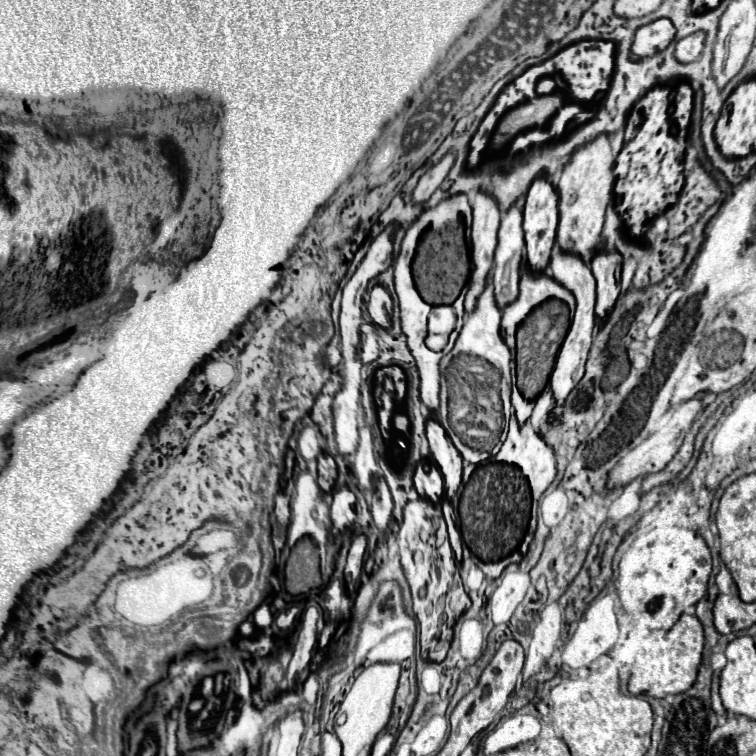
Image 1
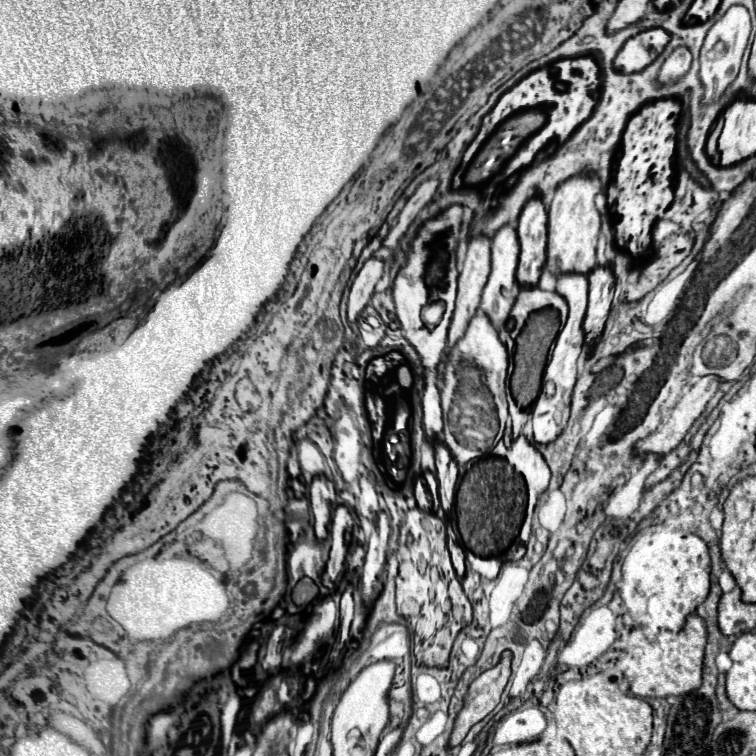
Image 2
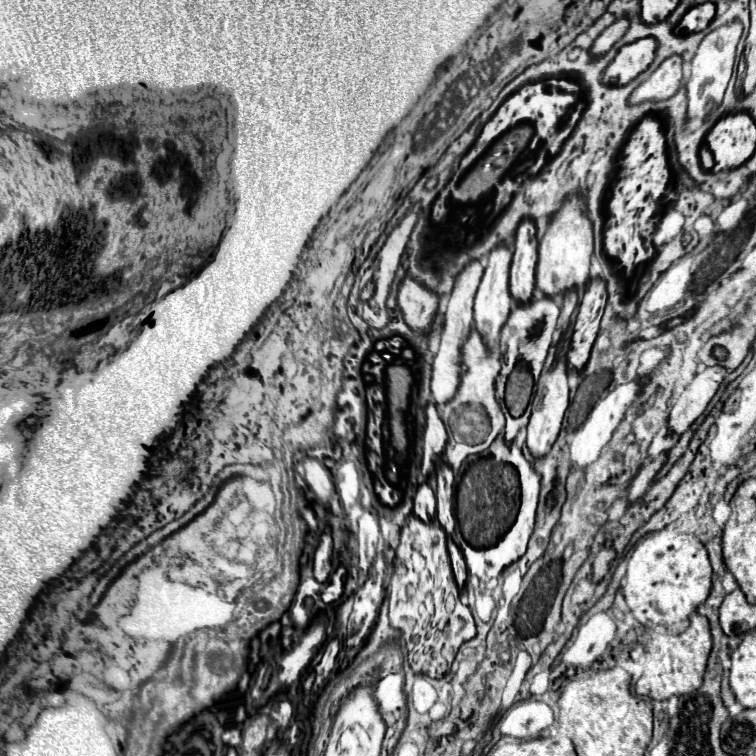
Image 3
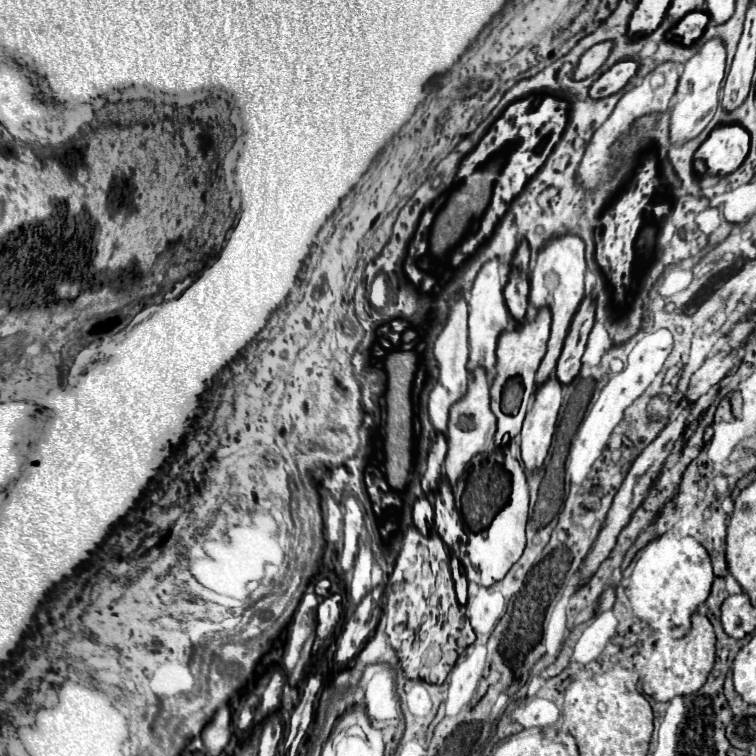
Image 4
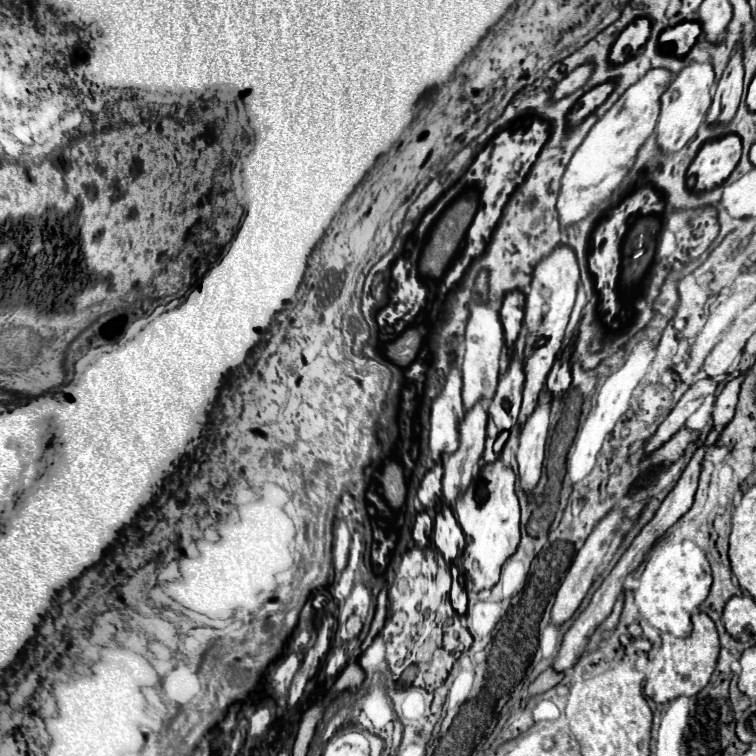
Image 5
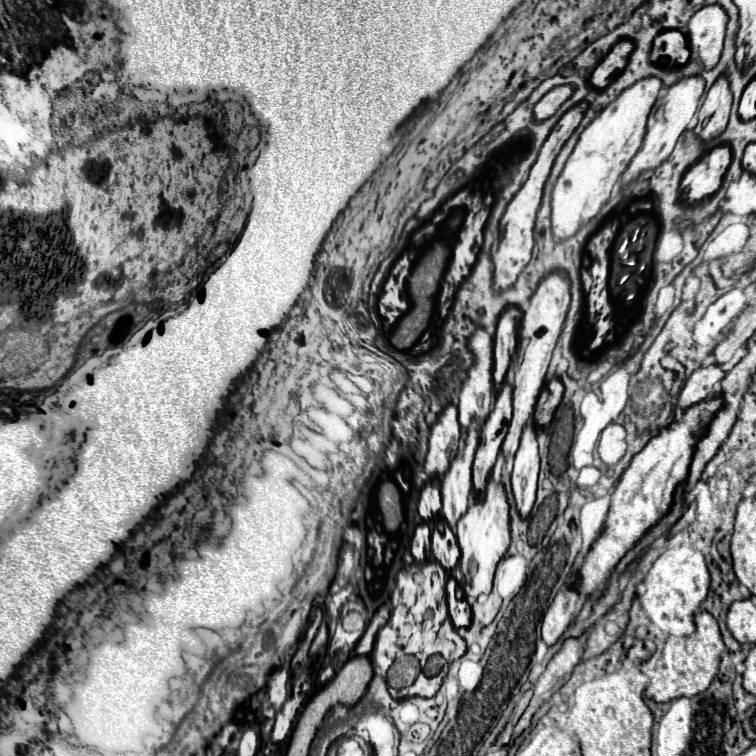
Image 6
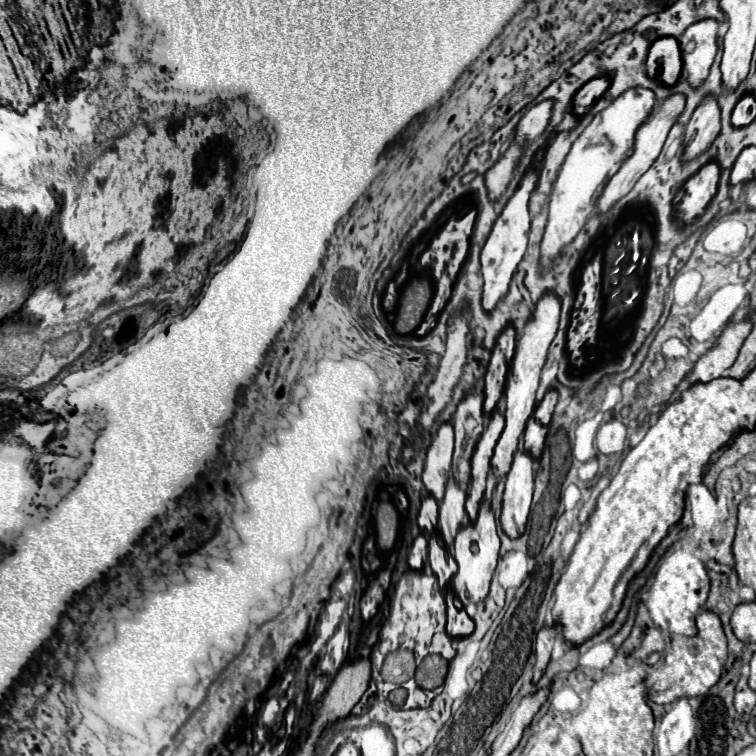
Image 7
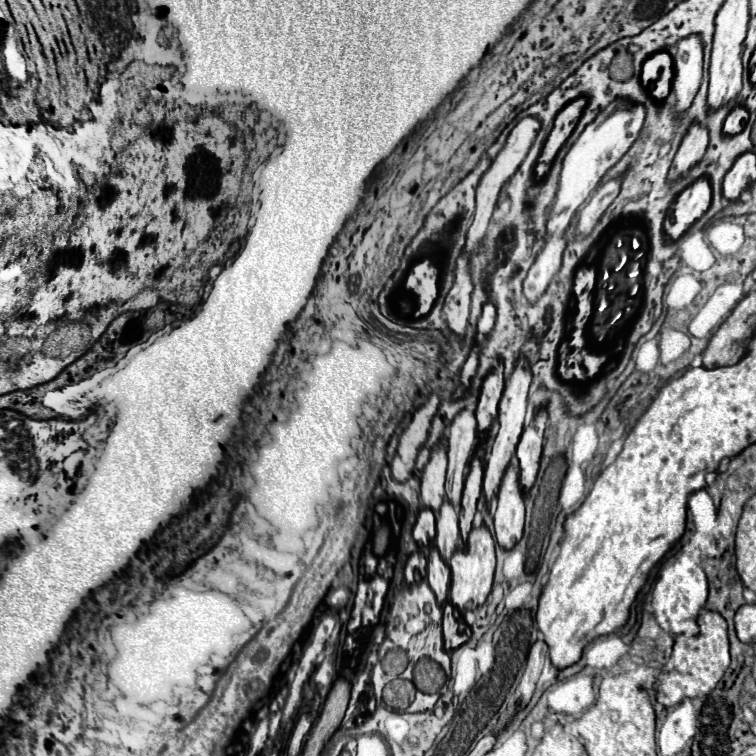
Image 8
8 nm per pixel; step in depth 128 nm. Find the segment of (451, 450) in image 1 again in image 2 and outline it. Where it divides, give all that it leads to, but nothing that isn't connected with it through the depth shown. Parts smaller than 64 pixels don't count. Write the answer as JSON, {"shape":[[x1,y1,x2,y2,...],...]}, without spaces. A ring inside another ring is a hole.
{"shape":[[442,442,436,444,434,452,436,452,436,480,438,480,442,510,450,514,450,508,455,500,456,484,458,484,458,466]]}

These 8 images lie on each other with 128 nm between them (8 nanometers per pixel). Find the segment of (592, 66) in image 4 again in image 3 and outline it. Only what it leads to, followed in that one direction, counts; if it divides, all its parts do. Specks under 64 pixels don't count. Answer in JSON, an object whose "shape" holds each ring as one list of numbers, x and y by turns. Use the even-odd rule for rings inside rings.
{"shape":[[626,18,616,20,616,24,608,26,608,28,594,40,594,44,592,44,592,48,590,48,590,56,592,56,592,58,604,56,604,54,624,36,626,30,628,30,628,20,626,20]]}

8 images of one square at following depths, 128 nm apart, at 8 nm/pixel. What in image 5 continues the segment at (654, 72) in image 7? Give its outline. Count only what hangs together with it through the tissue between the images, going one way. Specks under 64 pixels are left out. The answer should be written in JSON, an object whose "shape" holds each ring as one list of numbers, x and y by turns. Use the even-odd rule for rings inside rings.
{"shape":[[682,22,678,26,666,28,660,34,660,38,658,38,660,50,664,54,684,58,692,50,692,46,698,40,698,36,700,36,700,26,696,22]]}

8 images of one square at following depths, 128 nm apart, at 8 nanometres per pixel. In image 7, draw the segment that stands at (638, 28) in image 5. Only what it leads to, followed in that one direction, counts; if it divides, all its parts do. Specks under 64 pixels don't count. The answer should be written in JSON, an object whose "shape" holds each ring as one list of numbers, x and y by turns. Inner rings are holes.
{"shape":[[606,76,594,78,594,80,586,82,586,84,576,92,576,96,574,96,574,100,572,100,572,114,574,114,576,118,584,116,584,114,590,110,590,106,606,92,608,84,610,84,610,82,608,82]]}

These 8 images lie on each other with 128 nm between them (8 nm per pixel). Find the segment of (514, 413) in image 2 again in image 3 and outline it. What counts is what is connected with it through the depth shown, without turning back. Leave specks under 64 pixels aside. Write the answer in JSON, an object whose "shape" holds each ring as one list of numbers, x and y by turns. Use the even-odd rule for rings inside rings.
{"shape":[[542,298,538,302,528,302,528,304,518,304,518,308,510,314,506,326,502,328,502,336,500,336,500,352,502,367,500,370,500,376,496,378,495,381,495,393,496,398,501,401,501,408,506,419,506,426,504,429,504,440,507,444,511,444,515,437,517,436,519,430,526,427,528,424,528,415,530,418,530,411,526,411,526,420,522,416,514,418,508,412,508,409,504,402,505,396,505,386,508,376,512,372,514,366,520,362,524,362,530,366,532,370,532,376,534,376,534,391,537,380,539,379,544,362,548,355,549,349,552,346,552,336,554,333,554,328,556,328,556,320,558,320,558,314,560,314,560,308,554,300,550,298],[534,330,538,330,534,334]]}

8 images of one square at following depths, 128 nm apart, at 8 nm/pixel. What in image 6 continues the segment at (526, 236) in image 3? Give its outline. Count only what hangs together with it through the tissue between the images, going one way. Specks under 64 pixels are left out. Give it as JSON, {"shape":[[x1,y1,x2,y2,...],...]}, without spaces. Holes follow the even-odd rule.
{"shape":[[510,306,498,320,498,328,496,328,496,336,494,336,494,370,492,370,492,382,494,382,496,390,502,388,506,370,508,370,512,354,516,350,520,318,522,318,522,312,518,308]]}

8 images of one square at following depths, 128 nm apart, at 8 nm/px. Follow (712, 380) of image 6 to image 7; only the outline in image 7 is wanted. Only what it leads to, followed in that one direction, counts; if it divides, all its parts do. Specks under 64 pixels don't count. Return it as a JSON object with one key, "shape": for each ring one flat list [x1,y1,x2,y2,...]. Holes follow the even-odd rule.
{"shape":[[750,314,744,316,740,322,728,322,716,344,694,364,690,382,710,382,720,378,726,368,730,368,738,356,738,350,746,336,752,330]]}

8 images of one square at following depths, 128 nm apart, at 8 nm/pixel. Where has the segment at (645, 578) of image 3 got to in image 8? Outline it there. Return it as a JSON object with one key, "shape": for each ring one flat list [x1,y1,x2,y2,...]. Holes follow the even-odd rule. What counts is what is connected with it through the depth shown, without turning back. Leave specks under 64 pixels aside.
{"shape":[[678,554,672,560,668,560,664,564,664,570,654,586,652,592,652,608,654,608,654,618,658,620,660,628,672,634,686,634,686,636,694,636,698,632,698,612,700,608,706,604,708,598,708,580,704,570,688,556]]}

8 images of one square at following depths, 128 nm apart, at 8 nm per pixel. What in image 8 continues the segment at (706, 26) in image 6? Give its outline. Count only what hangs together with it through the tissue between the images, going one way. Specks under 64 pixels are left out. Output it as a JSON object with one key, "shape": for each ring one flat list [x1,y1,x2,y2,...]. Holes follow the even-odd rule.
{"shape":[[688,36,672,48,672,112,680,118,692,104,702,82,702,42,698,36]]}

